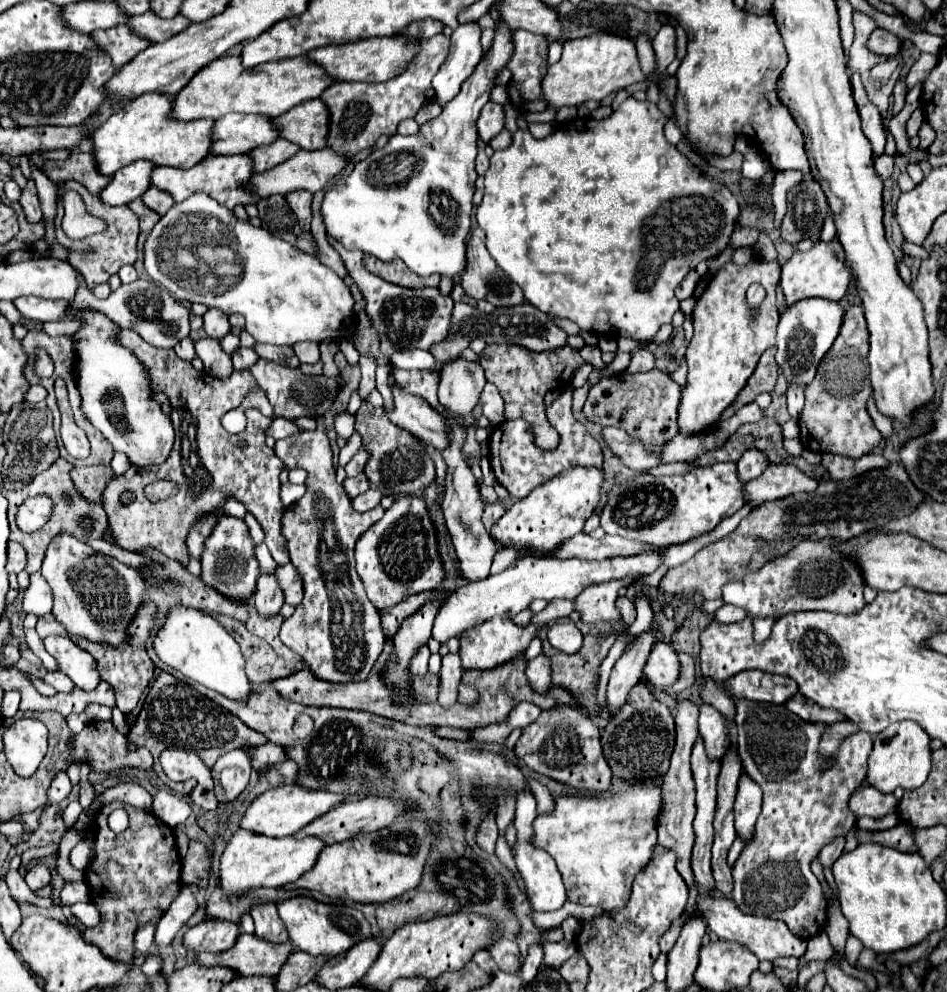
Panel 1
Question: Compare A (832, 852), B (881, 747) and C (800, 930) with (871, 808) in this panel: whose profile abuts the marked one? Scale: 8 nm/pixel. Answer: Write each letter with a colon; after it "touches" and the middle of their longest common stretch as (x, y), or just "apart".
A: apart
B: touches (877, 789)
C: touches (849, 801)

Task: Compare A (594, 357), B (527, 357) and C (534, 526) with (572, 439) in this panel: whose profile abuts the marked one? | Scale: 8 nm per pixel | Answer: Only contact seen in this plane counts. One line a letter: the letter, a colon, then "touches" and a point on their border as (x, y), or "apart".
A: apart
B: touches (531, 430)
C: touches (557, 475)

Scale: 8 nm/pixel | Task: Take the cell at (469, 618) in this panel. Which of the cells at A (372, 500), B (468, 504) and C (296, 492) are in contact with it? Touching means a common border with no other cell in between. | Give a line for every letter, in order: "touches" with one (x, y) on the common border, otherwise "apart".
A: apart
B: touches (480, 579)
C: apart

